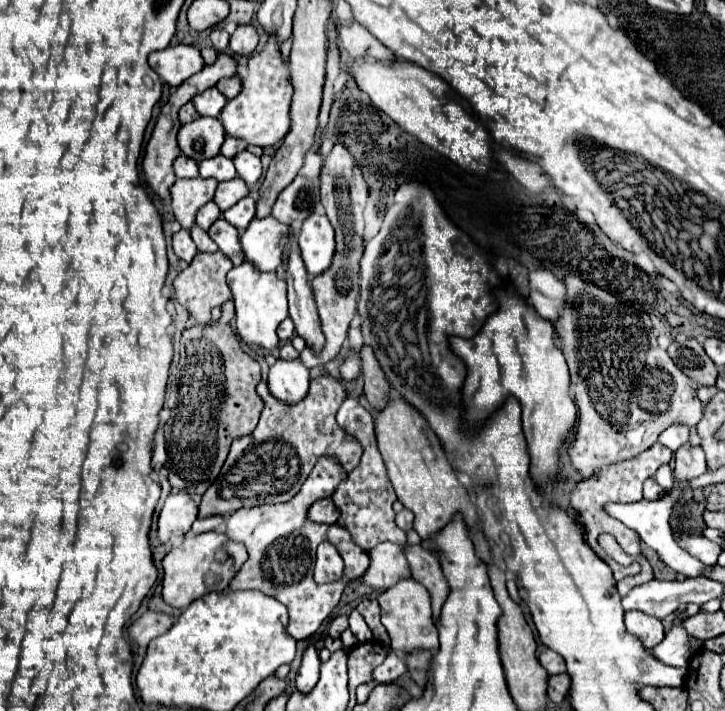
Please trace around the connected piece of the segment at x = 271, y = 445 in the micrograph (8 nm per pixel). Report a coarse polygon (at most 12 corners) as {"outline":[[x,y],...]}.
{"outline":[[314,378],[294,406],[266,382],[198,520],[290,500],[318,458],[346,472],[360,444],[336,424],[346,390]]}

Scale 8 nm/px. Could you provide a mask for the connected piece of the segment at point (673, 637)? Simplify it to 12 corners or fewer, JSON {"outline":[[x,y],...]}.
{"outline":[[688,604],[676,616],[662,644],[652,648],[658,662],[686,666],[692,658],[688,634],[680,628],[686,616],[698,614],[700,606]]}

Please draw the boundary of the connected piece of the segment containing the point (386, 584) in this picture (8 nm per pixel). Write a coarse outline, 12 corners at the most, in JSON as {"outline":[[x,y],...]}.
{"outline":[[398,544],[368,550],[370,566],[350,582],[386,590],[410,576]]}

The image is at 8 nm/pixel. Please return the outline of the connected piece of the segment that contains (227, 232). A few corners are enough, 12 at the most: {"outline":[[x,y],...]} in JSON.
{"outline":[[224,218],[208,234],[236,266],[244,262],[238,230]]}

